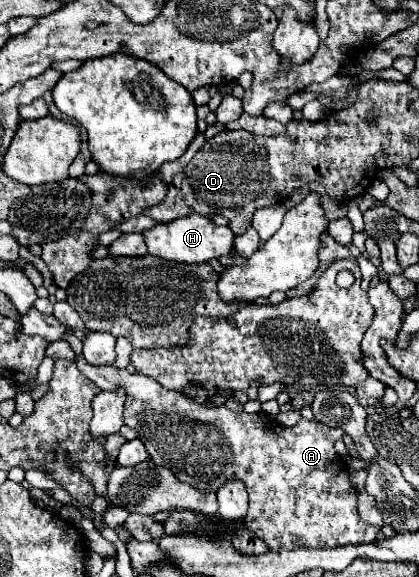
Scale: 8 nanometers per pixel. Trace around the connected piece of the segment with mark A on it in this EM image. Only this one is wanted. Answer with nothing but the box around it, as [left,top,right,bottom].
[76,356,380,550]

